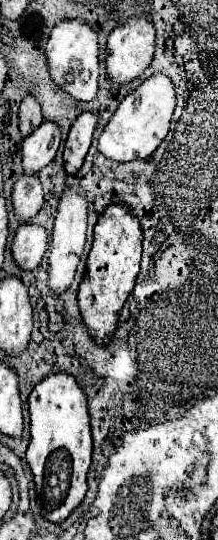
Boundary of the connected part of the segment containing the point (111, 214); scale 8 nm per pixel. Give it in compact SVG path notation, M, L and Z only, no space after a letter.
M119 201L107 205L95 225L95 237L87 257L87 271L77 293L83 321L97 343L107 343L109 335L117 327L119 309L123 307L127 295L133 291L139 273L141 243L143 243L141 223L131 213L127 203Z

